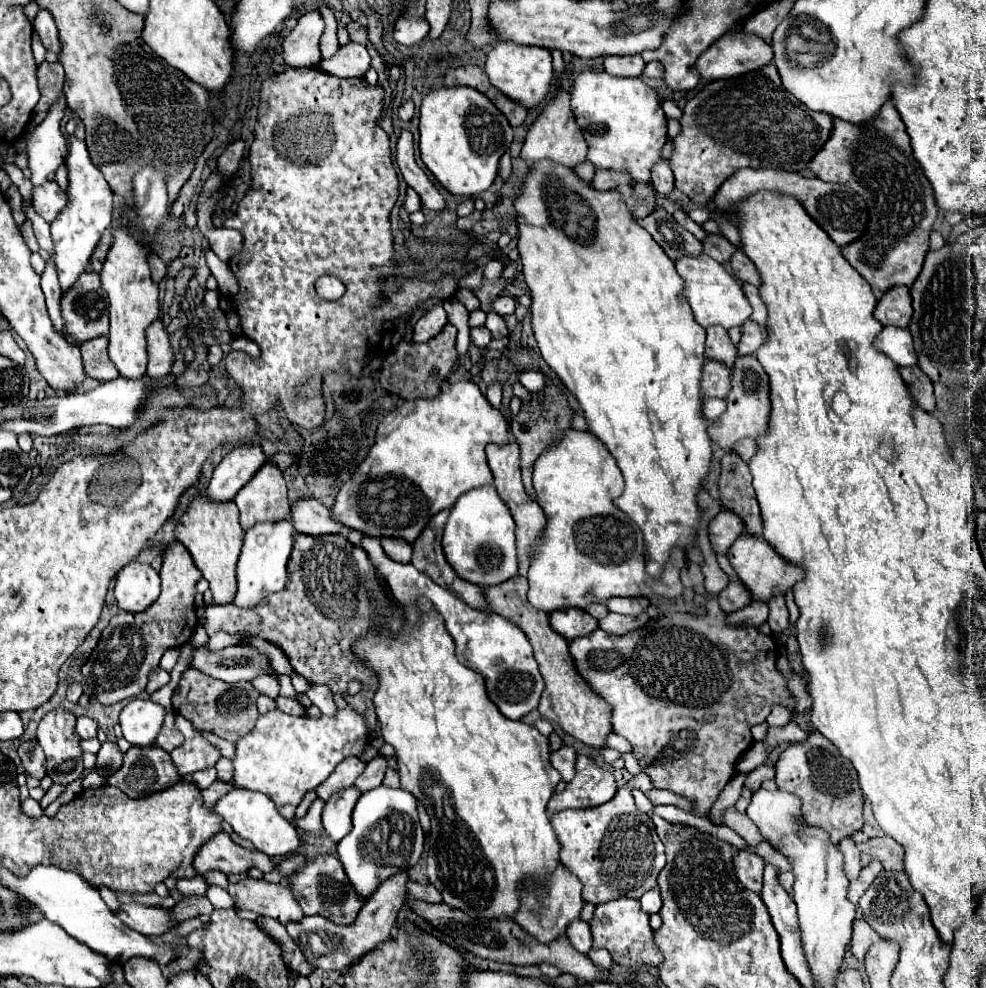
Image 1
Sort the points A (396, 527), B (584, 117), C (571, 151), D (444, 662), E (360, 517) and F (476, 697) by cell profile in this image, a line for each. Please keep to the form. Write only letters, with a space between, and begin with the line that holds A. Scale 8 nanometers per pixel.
A E
B
C
D F

